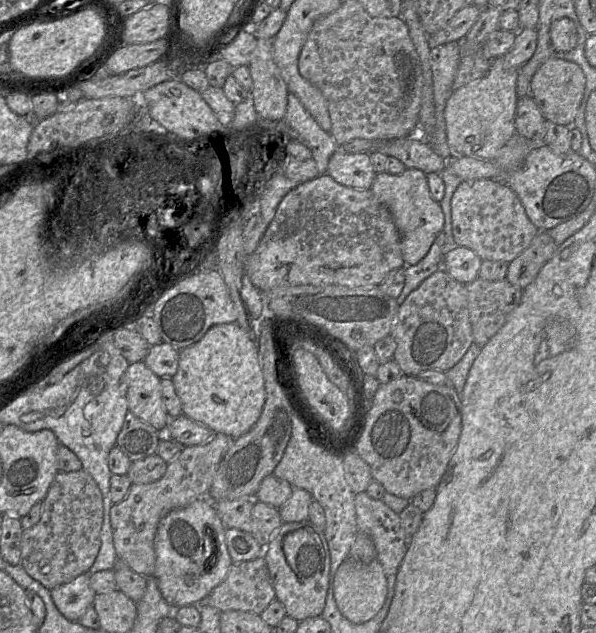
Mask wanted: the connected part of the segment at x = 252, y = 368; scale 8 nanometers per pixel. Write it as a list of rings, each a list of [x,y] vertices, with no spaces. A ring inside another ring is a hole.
[[[238,323],[212,326],[195,344],[180,350],[179,367],[172,381],[182,404],[182,413],[215,433],[238,438],[258,421],[266,400],[264,376],[257,342]]]

